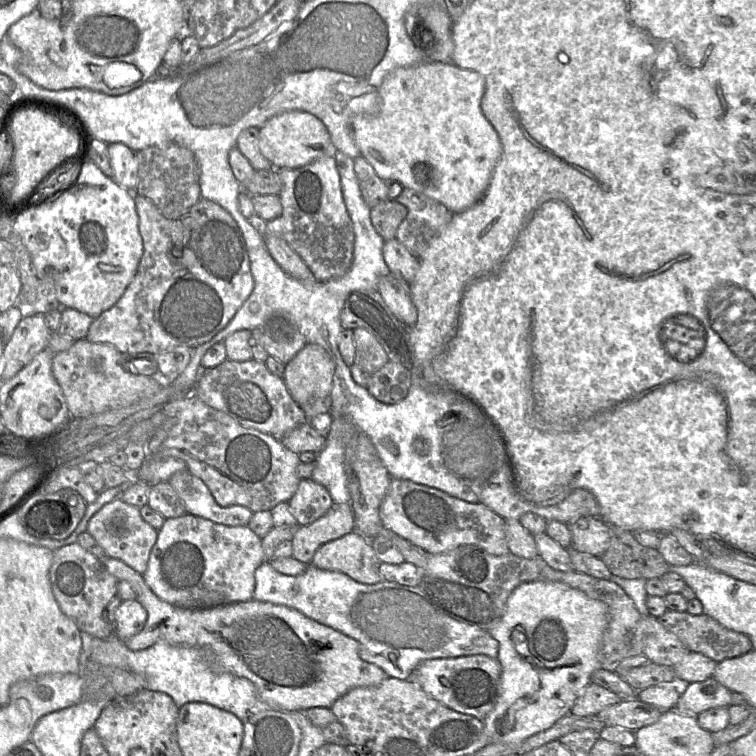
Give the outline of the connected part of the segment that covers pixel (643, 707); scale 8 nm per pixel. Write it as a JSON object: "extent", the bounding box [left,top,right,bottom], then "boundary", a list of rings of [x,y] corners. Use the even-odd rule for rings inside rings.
{"extent":[597,698,664,731],"boundary":[[[638,698],[623,700],[597,714],[607,726],[617,726],[630,731],[656,723],[664,711]]]}

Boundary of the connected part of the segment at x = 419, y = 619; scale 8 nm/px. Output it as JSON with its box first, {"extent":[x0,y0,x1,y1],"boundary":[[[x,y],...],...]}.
{"extent":[253,561,499,680],"boundary":[[[264,561],[255,571],[253,599],[291,607],[351,637],[359,643],[359,655],[362,660],[376,665],[389,677],[399,680],[411,679],[416,668],[429,659],[472,655],[498,657],[499,643],[489,631],[450,617],[435,605],[419,586],[407,586],[388,580],[364,584],[342,572],[319,569],[312,564],[301,575],[290,576],[276,571],[270,561]]]}

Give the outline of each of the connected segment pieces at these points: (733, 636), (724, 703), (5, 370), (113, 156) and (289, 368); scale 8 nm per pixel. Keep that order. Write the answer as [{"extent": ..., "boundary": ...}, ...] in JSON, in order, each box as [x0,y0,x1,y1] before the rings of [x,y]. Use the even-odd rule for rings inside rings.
[{"extent":[657,609,753,663],"boundary":[[[668,609],[657,620],[668,631],[675,634],[689,651],[701,653],[717,663],[724,659],[741,656],[753,649],[751,640],[747,635],[724,627],[717,620],[704,613],[692,615],[687,611],[679,612]]]},{"extent":[675,676,731,716],"boundary":[[[712,676],[702,682],[680,685],[681,695],[675,708],[678,711],[686,711],[696,716],[711,708],[728,708],[731,705],[731,691]]]},{"extent":[1,313,51,381],"boundary":[[[26,313],[4,346],[1,381],[13,378],[38,353],[47,349],[51,334],[44,314]]]},{"extent":[108,142,138,190],"boundary":[[[119,142],[108,144],[108,157],[114,180],[127,190],[136,190],[138,162],[136,152]]]},{"extent":[283,345,335,404],"boundary":[[[306,345],[286,363],[283,380],[293,400],[306,404],[330,396],[335,364],[320,345]]]}]

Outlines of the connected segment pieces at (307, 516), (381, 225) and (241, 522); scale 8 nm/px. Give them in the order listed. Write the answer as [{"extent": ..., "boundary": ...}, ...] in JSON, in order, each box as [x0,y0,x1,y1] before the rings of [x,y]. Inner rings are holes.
[{"extent":[288,478,334,525],"boundary":[[[312,478],[301,479],[298,488],[288,501],[297,524],[308,525],[323,516],[334,504],[330,493]]]},{"extent":[370,200,407,240],"boundary":[[[393,200],[383,201],[370,209],[376,232],[385,240],[396,238],[397,230],[407,216],[407,208]]]},{"extent":[168,468,253,526],"boundary":[[[188,468],[168,481],[182,500],[187,513],[227,526],[247,526],[253,512],[241,505],[219,505],[206,484]]]}]

